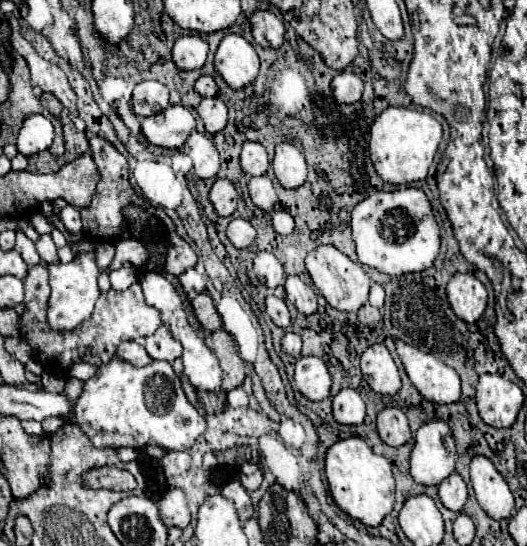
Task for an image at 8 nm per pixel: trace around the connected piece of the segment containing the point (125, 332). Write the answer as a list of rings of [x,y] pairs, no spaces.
[[[44,264],[30,266],[30,272],[24,280],[26,312],[20,316],[20,334],[30,344],[32,352],[34,352],[34,360],[38,360],[46,370],[60,368],[60,372],[68,372],[68,368],[76,362],[90,362],[96,366],[98,366],[98,362],[106,364],[114,358],[114,352],[120,342],[150,336],[160,326],[160,314],[158,314],[158,310],[150,308],[144,302],[142,288],[138,282],[134,282],[124,292],[116,292],[116,290],[102,292],[92,316],[70,332],[54,332],[48,326],[48,322],[46,322],[48,296],[50,296],[50,286],[48,286],[46,266]]]

